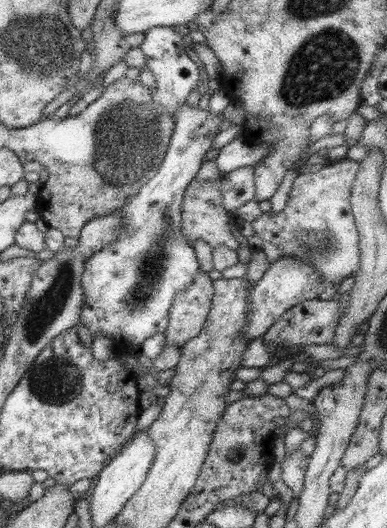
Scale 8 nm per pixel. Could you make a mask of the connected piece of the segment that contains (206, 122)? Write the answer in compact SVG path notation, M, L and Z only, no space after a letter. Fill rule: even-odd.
M185 102L176 108L173 131L168 148L157 165L154 176L138 188L136 194L126 199L123 231L117 232L115 242L104 246L92 254L85 262L85 271L81 277L83 289L80 321L91 333L91 336L102 334L115 343L122 344L122 350L138 353L141 342L152 334L162 332L168 326L169 311L175 295L184 291L199 272L198 262L193 246L181 234L180 210L186 186L195 178L202 163L204 153L212 148L213 136L228 123L220 112L212 114L210 110L189 107Z

